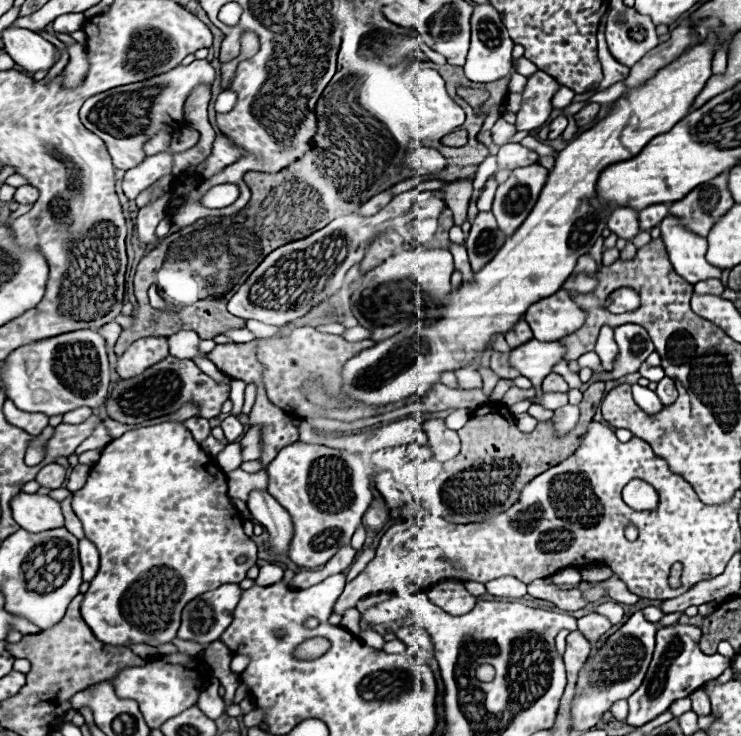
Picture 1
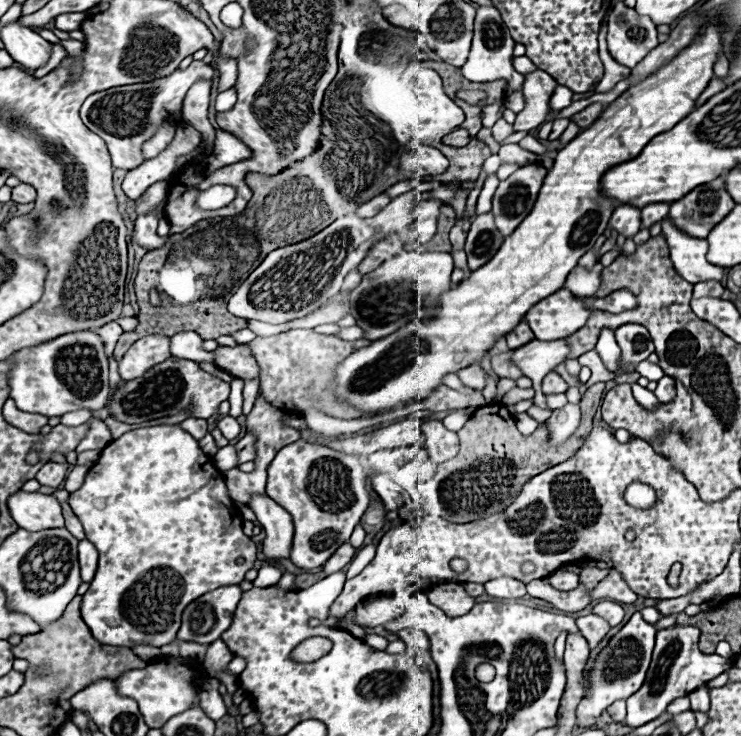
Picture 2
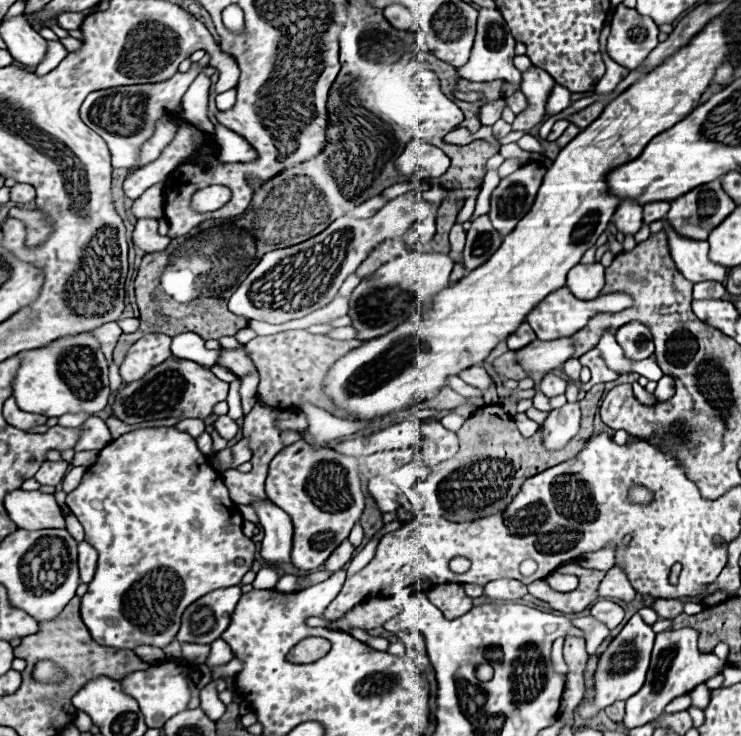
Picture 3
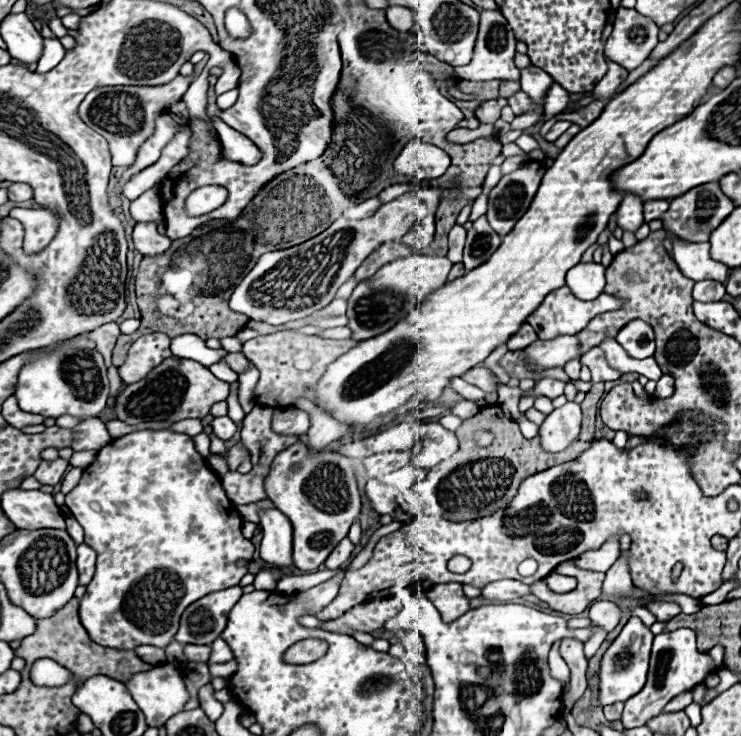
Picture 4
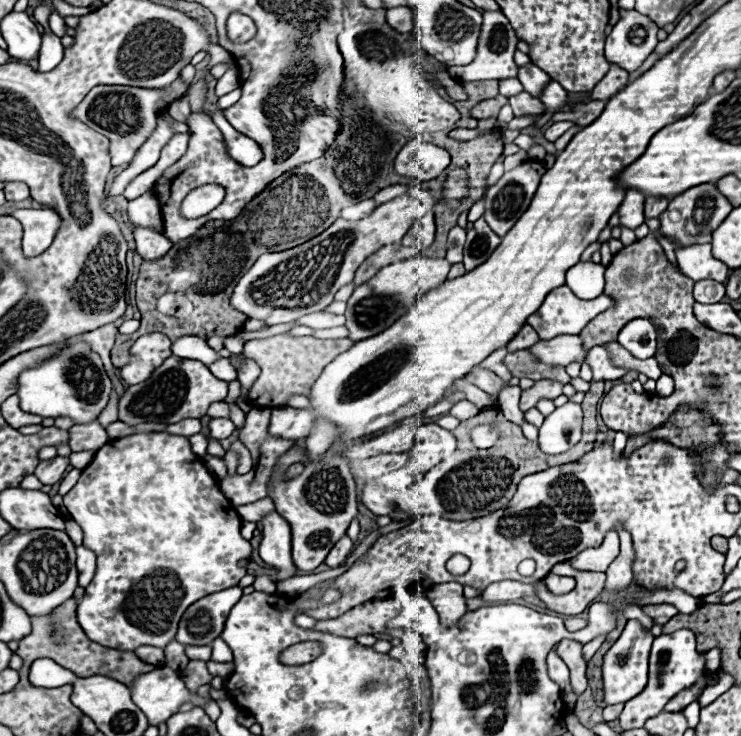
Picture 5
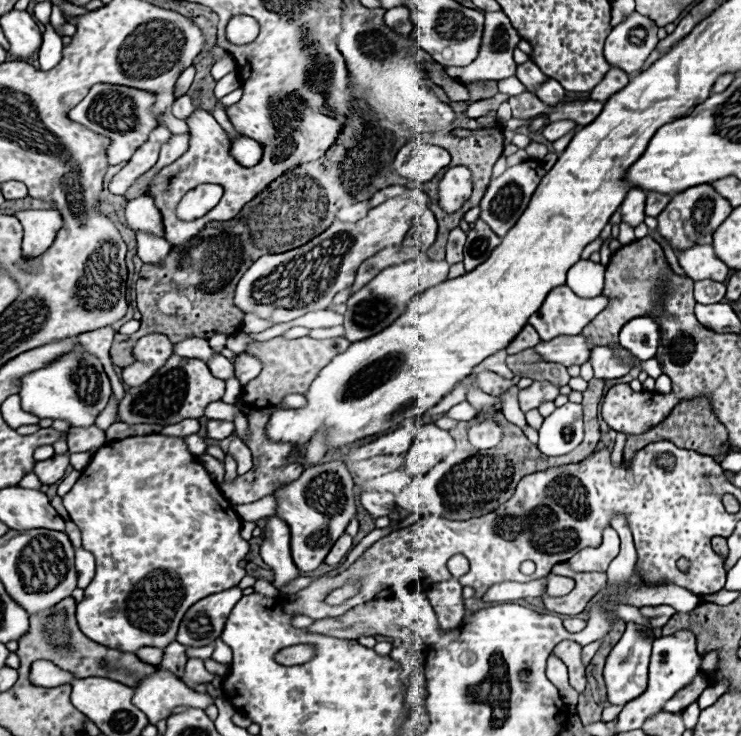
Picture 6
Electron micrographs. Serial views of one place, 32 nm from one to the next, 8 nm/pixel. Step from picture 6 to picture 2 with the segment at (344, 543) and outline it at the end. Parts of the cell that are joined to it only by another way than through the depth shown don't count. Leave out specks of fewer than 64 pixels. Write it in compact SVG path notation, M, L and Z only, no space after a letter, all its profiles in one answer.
M348 542L342 544L342 548L338 548L338 552L334 552L334 556L330 556L330 560L324 564L324 572L326 574L334 574L338 570L344 570L346 564L350 564L350 560L354 558L356 548L352 548Z

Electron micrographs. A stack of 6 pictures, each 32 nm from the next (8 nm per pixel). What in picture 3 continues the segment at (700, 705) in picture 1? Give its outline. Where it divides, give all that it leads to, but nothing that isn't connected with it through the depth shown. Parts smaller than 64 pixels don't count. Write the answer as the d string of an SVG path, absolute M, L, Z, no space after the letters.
M700 684L694 688L694 692L690 692L690 697L692 704L696 708L706 708L710 702L710 690L707 688L706 684Z

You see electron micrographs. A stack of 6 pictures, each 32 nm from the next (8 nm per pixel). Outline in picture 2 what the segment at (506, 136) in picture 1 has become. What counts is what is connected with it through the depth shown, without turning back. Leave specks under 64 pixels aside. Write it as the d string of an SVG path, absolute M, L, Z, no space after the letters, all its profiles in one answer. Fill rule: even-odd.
M494 102L494 104L488 104L482 108L482 124L486 128L490 128L500 116L502 116L502 108L504 108L504 102ZM502 118L492 126L492 134L494 134L494 138L496 138L496 142L502 142L506 136L510 136L510 124L508 122L504 122Z

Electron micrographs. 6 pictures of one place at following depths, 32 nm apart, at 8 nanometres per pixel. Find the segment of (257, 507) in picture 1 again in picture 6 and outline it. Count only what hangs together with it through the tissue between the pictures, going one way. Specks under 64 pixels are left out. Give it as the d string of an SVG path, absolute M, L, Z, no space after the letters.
M278 516L268 518L260 554L262 554L264 562L270 566L272 576L274 576L272 584L278 590L300 576L298 568L292 564L292 556L290 556L290 532Z

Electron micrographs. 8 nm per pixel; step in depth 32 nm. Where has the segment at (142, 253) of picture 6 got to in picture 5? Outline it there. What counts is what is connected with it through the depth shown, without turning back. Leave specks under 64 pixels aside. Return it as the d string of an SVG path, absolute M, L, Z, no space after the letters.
M136 228L134 238L136 238L136 252L142 256L142 260L162 258L172 248L172 242L166 240L166 236L150 228Z

